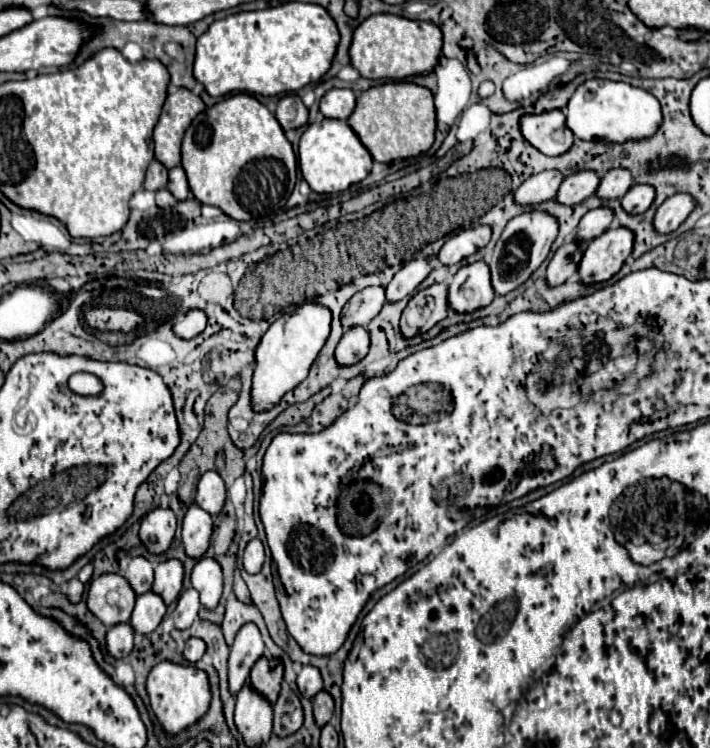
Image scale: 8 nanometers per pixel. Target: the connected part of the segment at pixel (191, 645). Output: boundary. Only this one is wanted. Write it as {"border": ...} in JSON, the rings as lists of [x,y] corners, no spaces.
{"border":[[[189,638],[189,640],[185,642],[183,658],[185,658],[187,662],[195,664],[203,654],[205,654],[205,646],[203,646],[203,642],[199,642],[199,638]]]}

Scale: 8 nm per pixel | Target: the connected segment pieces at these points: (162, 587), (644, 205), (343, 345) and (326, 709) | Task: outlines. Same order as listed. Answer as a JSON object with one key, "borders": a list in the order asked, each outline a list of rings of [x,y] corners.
{"borders":[[[[171,558],[155,568],[155,582],[151,590],[159,594],[163,602],[169,606],[173,600],[177,600],[181,592],[181,582],[183,582],[183,566],[179,560]]],[[[633,184],[629,192],[621,198],[621,206],[627,214],[643,214],[653,204],[653,198],[655,198],[655,190],[651,186]]],[[[357,326],[355,330],[347,330],[337,344],[335,360],[339,366],[351,366],[363,360],[369,352],[369,334],[367,328]]],[[[321,690],[315,698],[313,698],[313,718],[315,718],[315,724],[319,728],[323,728],[333,716],[333,698]]]]}

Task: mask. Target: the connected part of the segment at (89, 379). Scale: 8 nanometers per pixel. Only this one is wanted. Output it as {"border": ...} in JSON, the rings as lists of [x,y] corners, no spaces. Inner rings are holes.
{"border":[[[73,374],[69,378],[69,388],[81,396],[91,396],[91,394],[99,394],[103,390],[103,384],[99,382],[99,378],[95,378],[93,374]]]}

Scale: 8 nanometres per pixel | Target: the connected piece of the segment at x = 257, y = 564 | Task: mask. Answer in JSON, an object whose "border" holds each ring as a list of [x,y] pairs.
{"border":[[[259,538],[251,540],[243,552],[243,568],[247,574],[257,574],[261,572],[261,566],[263,566],[263,560],[265,560],[265,550],[263,550],[263,544]]]}

